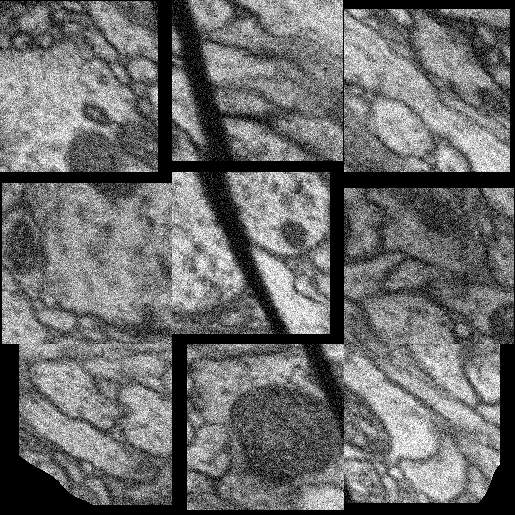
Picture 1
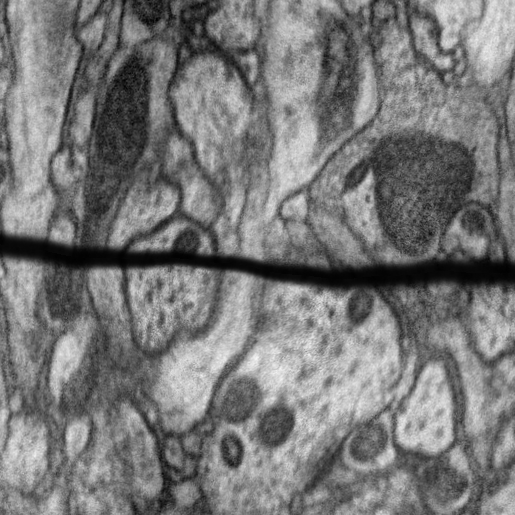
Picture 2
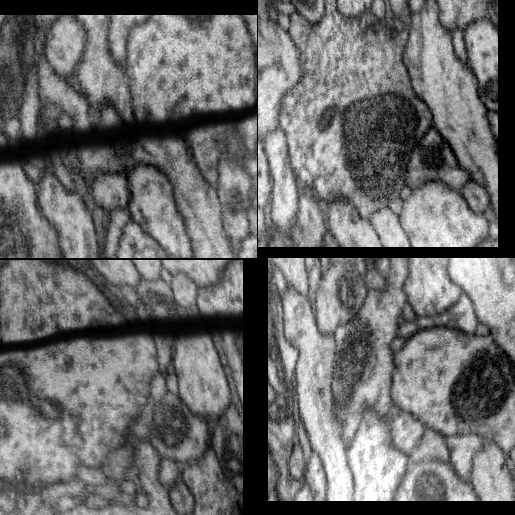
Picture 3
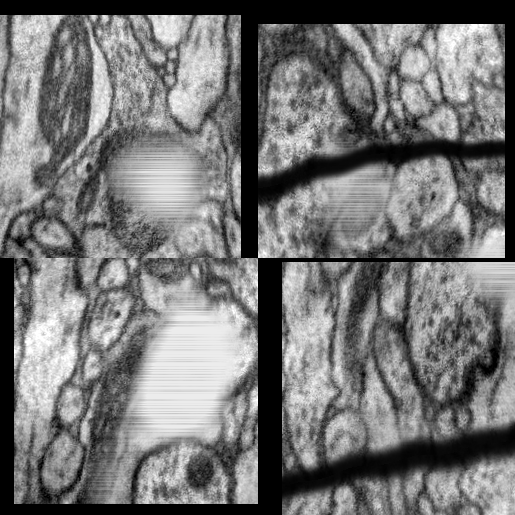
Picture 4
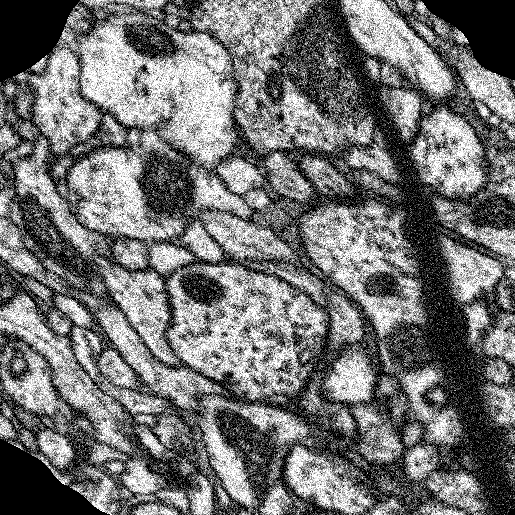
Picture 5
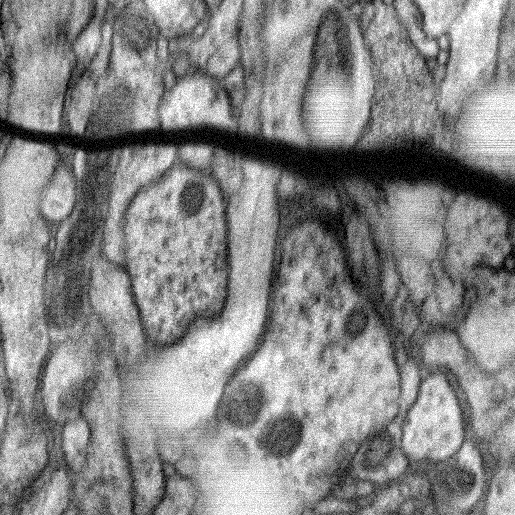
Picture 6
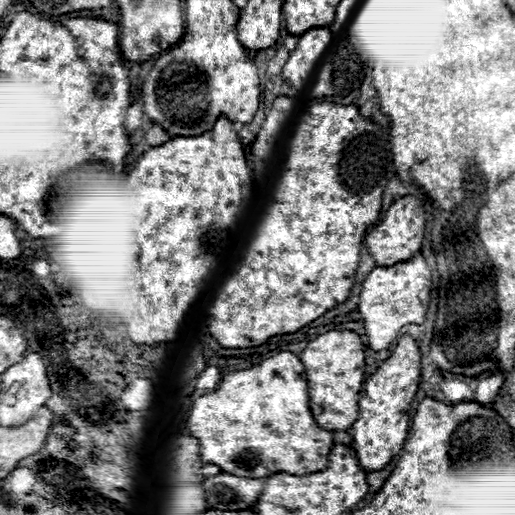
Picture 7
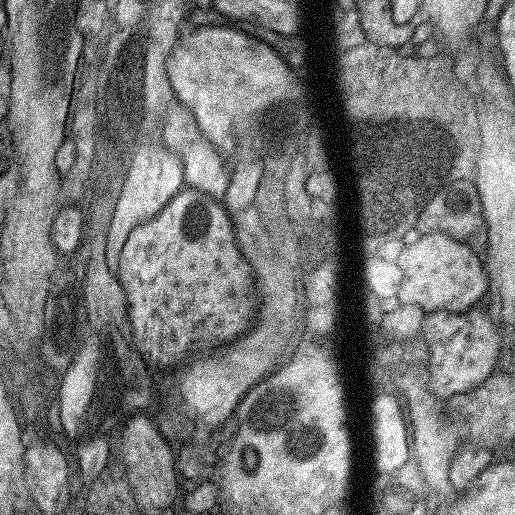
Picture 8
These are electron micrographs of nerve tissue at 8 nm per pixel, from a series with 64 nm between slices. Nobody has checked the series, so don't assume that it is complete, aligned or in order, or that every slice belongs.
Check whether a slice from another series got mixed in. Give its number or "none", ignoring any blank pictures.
7

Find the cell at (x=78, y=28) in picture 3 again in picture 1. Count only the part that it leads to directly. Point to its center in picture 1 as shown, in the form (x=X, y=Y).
(x=397, y=126)

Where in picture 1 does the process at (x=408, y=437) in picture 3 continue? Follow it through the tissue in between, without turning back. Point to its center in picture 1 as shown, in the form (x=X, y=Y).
(x=410, y=275)

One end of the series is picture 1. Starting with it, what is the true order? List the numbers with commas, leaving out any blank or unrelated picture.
1, 4, 6, 2, 8, 5, 3

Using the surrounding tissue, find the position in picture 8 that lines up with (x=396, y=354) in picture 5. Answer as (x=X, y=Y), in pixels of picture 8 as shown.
(x=258, y=403)

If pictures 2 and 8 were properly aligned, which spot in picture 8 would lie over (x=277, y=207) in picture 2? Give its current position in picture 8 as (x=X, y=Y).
(x=303, y=182)

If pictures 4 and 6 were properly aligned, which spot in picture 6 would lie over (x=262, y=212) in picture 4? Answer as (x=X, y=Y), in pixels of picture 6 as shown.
(x=277, y=463)

